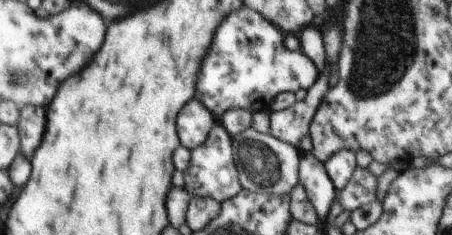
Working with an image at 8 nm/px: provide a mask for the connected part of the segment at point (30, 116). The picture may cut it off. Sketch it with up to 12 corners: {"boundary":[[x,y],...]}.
{"boundary":[[21,107],[20,152],[30,160],[46,132],[46,108]]}

